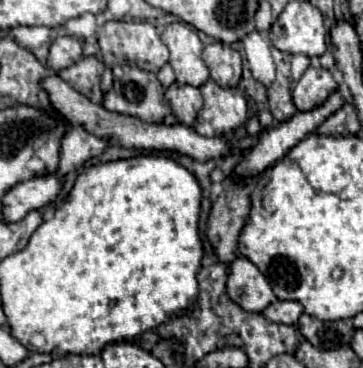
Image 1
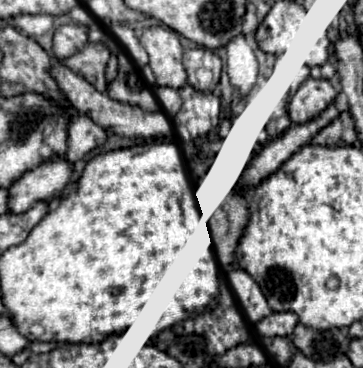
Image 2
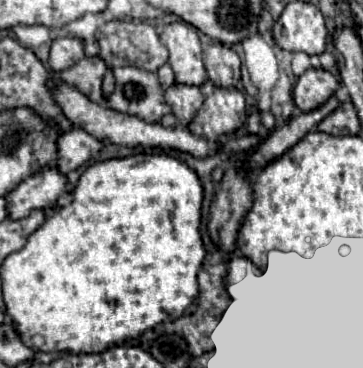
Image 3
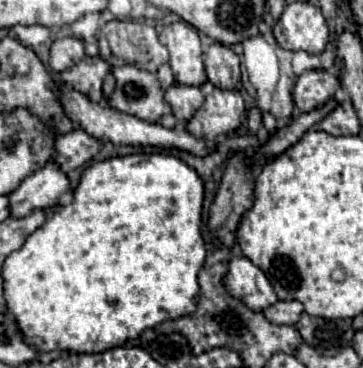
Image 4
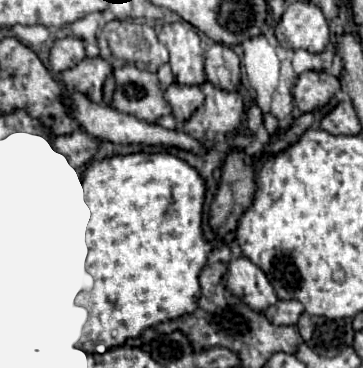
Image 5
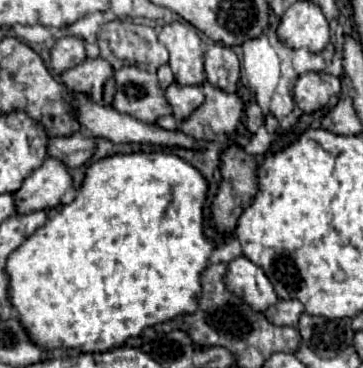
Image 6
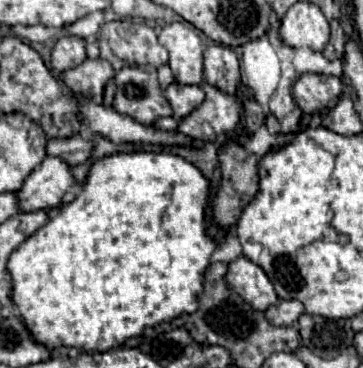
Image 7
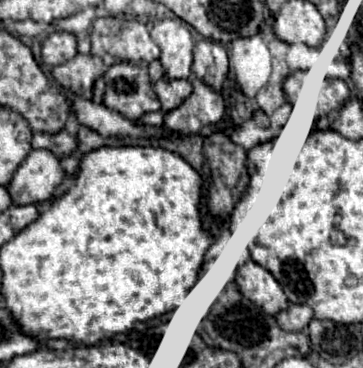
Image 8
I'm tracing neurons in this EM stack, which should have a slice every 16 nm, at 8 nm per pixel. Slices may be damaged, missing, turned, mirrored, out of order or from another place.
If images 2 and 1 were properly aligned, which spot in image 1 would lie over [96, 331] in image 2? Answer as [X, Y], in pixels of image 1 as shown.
[96, 341]

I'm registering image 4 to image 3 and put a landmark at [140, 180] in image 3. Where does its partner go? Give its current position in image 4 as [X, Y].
[140, 180]

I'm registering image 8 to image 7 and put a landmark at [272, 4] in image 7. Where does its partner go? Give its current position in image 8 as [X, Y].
[264, 0]

